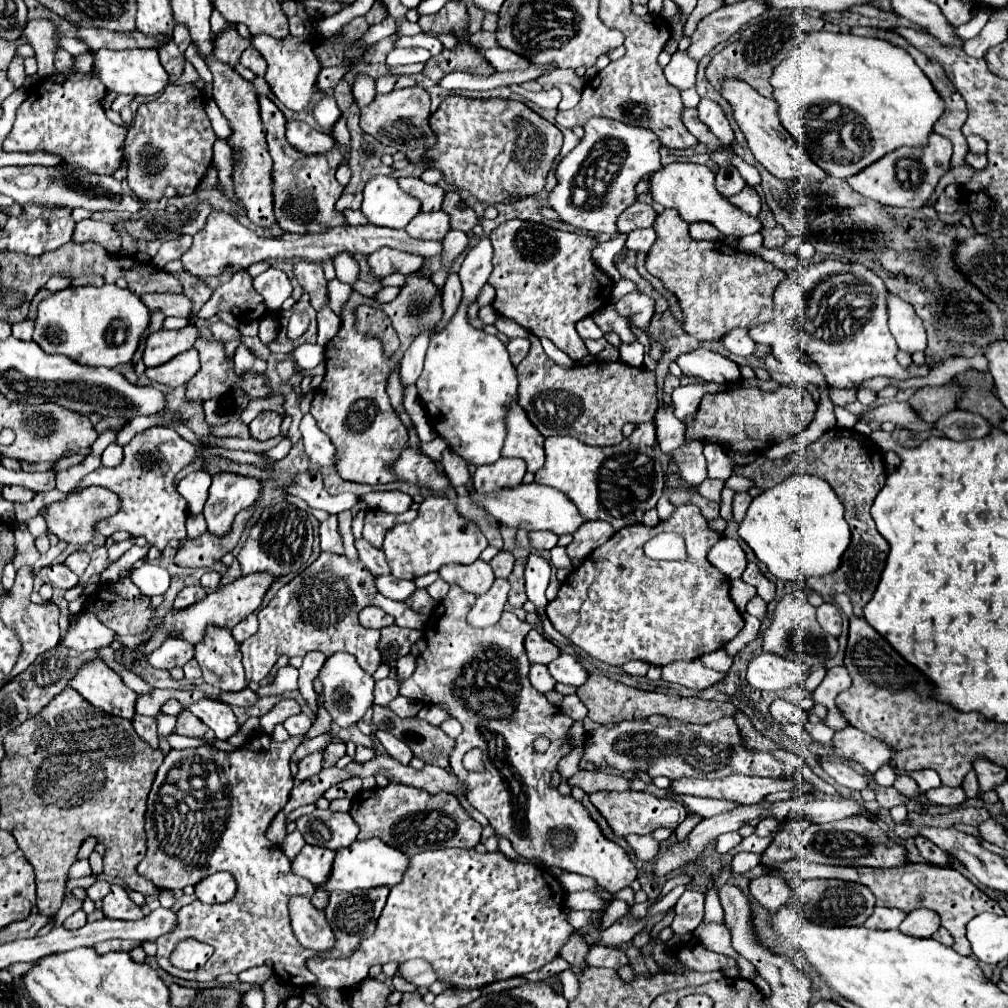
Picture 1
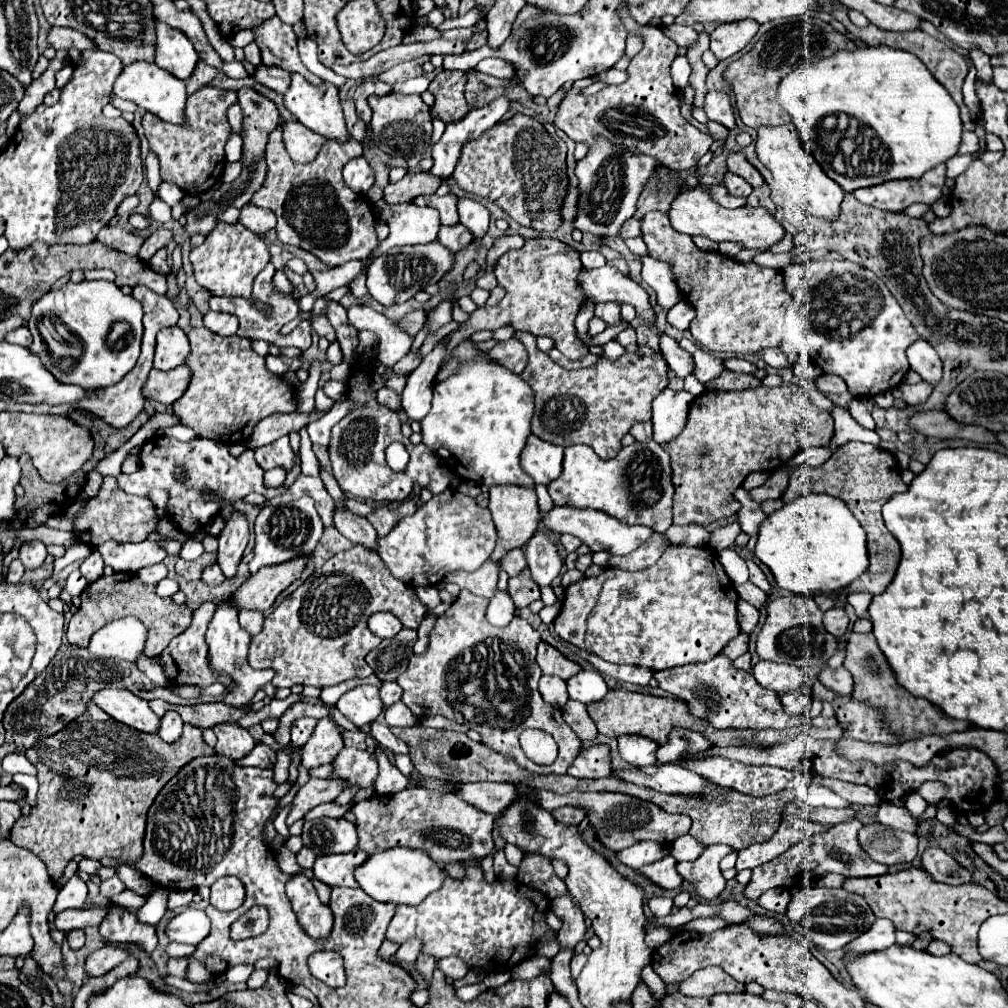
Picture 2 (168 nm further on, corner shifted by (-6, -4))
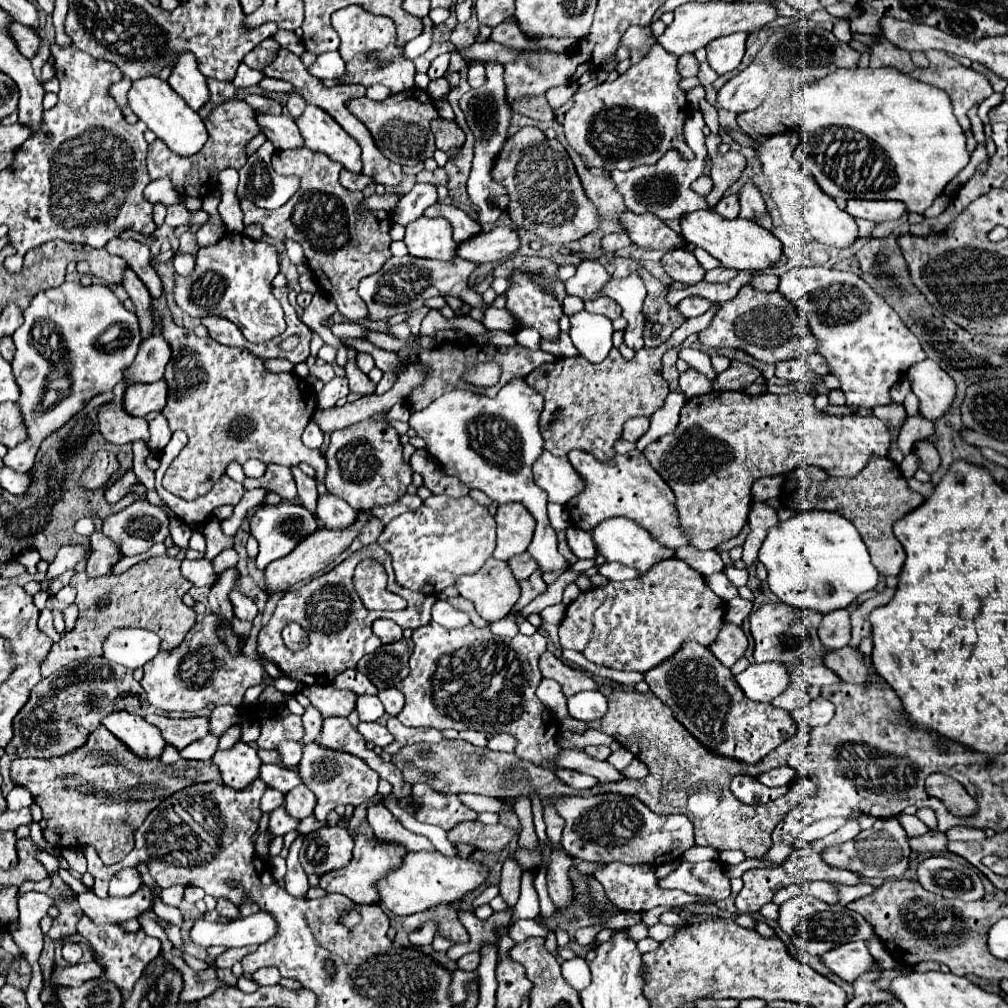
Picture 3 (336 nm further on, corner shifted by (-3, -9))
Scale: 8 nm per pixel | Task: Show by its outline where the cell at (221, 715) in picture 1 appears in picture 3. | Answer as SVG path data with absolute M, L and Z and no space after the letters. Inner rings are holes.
M238 741L232 749L218 751L212 761L218 765L222 781L236 791L242 791L260 777L262 761L256 749L242 741Z

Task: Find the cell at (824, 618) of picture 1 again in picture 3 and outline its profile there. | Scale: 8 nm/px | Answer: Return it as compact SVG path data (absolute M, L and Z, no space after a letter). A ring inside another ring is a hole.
M834 611L822 617L818 637L826 649L842 649L850 641L850 615L848 611Z

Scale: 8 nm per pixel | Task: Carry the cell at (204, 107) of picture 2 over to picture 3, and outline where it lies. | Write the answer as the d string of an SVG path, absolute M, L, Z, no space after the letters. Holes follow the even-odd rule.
M228 101L212 111L212 115L204 121L208 127L208 143L204 145L204 151L200 155L194 155L192 159L182 159L180 155L172 155L168 147L156 139L152 145L148 145L148 157L146 157L146 167L152 179L162 179L168 177L174 187L186 195L186 197L206 197L218 189L218 173L222 169L234 167L240 169L248 155L246 155L246 145L260 135L260 127L254 121L254 109L246 101Z

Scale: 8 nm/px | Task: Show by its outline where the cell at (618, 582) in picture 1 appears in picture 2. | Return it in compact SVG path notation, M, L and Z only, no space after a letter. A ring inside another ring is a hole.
M669 544L663 556L649 568L629 572L607 566L599 576L581 578L571 584L565 590L561 612L553 628L563 640L607 662L647 666L657 672L683 664L707 662L721 654L727 642L741 632L737 622L737 600L739 596L711 546Z

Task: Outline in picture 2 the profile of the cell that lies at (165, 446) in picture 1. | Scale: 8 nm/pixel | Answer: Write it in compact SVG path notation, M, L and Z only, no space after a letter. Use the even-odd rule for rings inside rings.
M153 436L151 440L143 444L139 452L139 470L133 474L119 474L117 484L123 492L145 496L145 498L149 498L149 492L153 488L167 490L169 492L169 500L165 506L167 516L173 518L173 522L183 534L193 536L201 532L219 510L217 502L205 502L199 496L203 488L209 488L211 492L221 496L223 504L233 504L237 498L243 498L251 492L259 492L265 498L275 498L287 492L285 486L267 488L263 482L263 474L265 470L255 462L251 449L246 449L241 456L235 458L231 456L229 446L223 442L213 442L213 440L203 440L203 438L193 440L193 442L179 442L177 438L169 438L169 436ZM177 466L183 466L185 470L181 480L175 478Z

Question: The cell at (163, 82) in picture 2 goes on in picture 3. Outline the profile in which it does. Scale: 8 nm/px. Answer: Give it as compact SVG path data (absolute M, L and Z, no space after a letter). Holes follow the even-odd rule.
M144 77L144 79L134 81L132 89L128 91L128 105L136 113L136 117L144 121L146 127L154 131L158 139L162 139L168 145L168 149L174 151L176 155L192 157L200 153L204 143L208 141L208 131L202 117L196 111L192 111L186 105L186 101L162 79Z

